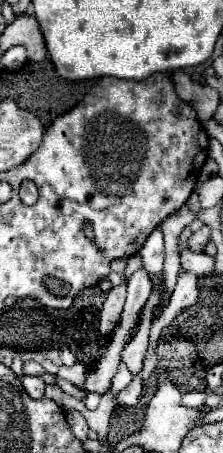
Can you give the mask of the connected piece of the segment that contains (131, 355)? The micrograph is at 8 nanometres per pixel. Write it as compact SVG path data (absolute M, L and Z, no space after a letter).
M154 289L148 303L146 303L146 309L144 309L144 319L142 319L142 325L138 327L138 333L134 335L134 339L124 347L122 351L122 361L128 365L130 373L136 375L140 369L142 369L142 359L144 359L144 353L146 353L146 345L148 345L148 329L150 329L150 317L152 317L152 309L154 305L160 301L160 289Z

